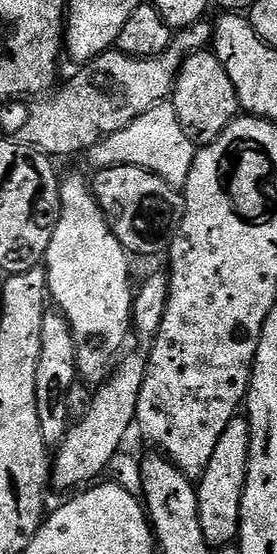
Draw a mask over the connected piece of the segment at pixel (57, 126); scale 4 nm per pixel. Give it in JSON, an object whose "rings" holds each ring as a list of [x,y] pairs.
{"rings":[[[203,21],[179,30],[163,55],[137,59],[117,49],[97,55],[89,63],[79,66],[78,72],[66,84],[63,82],[53,93],[31,102],[34,104],[16,134],[17,142],[35,147],[51,157],[89,152],[101,139],[120,133],[120,129],[132,125],[132,121],[148,113],[148,109],[167,102],[174,94],[184,61],[189,55],[207,50],[213,38],[213,26]]]}

